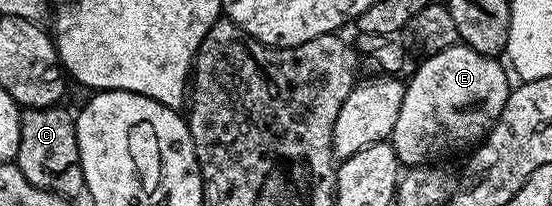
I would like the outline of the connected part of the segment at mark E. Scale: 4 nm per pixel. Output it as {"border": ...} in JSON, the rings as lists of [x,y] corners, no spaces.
{"border":[[[458,43],[427,58],[406,84],[401,112],[389,140],[405,167],[424,166],[451,151],[482,140],[504,108],[511,88],[494,57],[483,56]]]}

